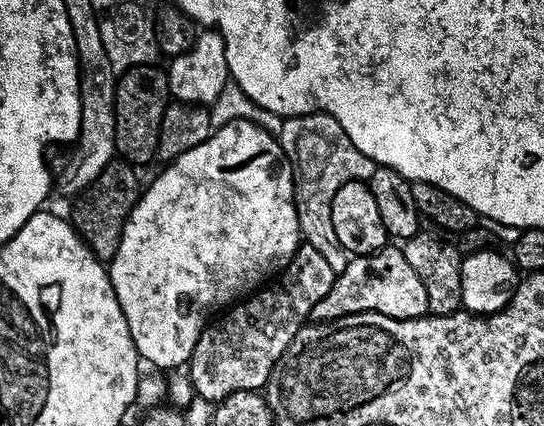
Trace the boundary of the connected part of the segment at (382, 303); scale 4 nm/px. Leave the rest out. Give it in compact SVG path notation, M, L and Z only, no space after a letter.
M384 247L378 253L355 255L350 258L343 273L338 274L331 290L335 292L333 301L321 299L309 314L315 323L334 321L331 311L339 311L345 307L345 315L354 313L380 313L386 317L421 317L427 313L427 296L425 283L409 267L409 259L405 259L402 248Z

